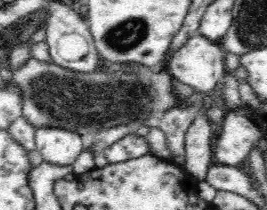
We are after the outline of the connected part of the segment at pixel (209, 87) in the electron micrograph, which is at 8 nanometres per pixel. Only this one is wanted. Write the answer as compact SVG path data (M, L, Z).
M198 35L165 62L174 82L188 85L196 93L212 93L226 74L226 51L220 44Z

